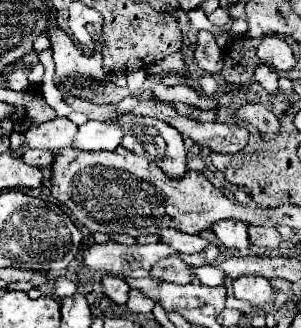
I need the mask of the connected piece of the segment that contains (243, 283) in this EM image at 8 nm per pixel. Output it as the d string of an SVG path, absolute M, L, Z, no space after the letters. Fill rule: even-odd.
M240 275L232 283L236 299L250 301L252 307L262 307L272 297L272 285L260 275Z

